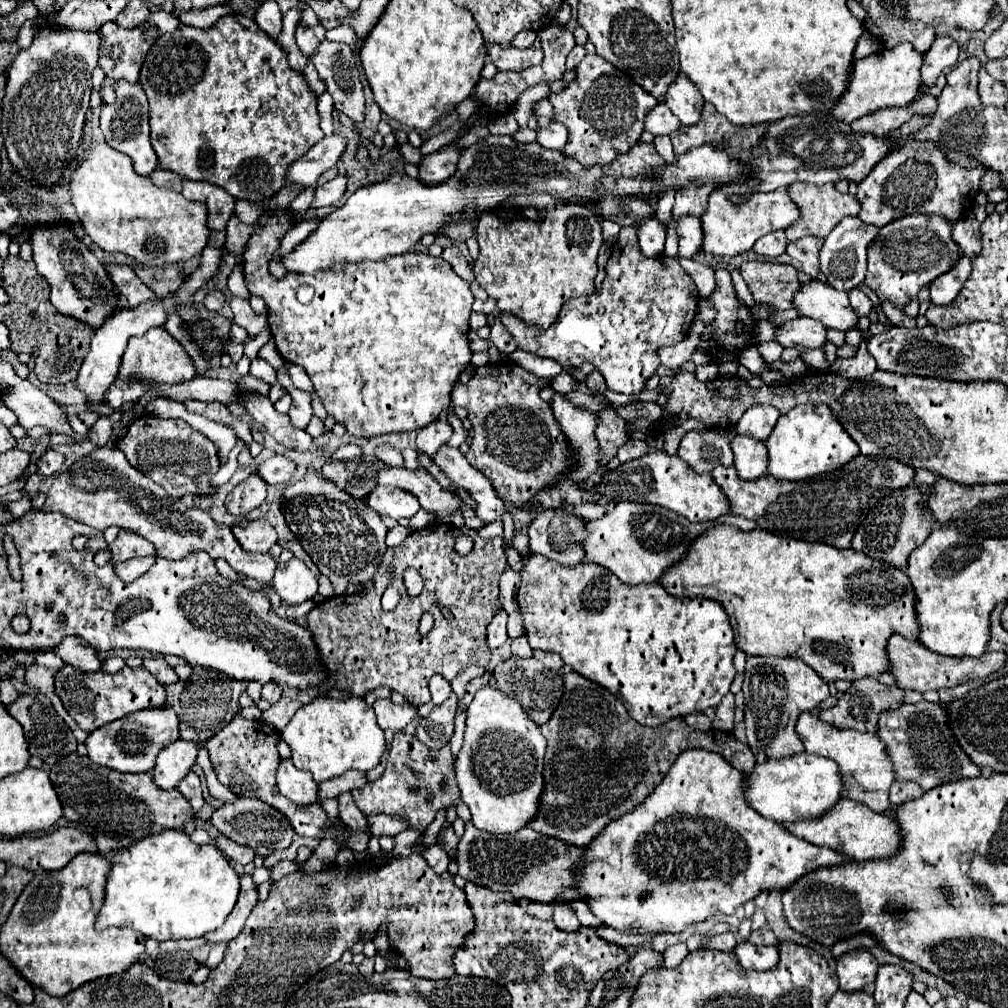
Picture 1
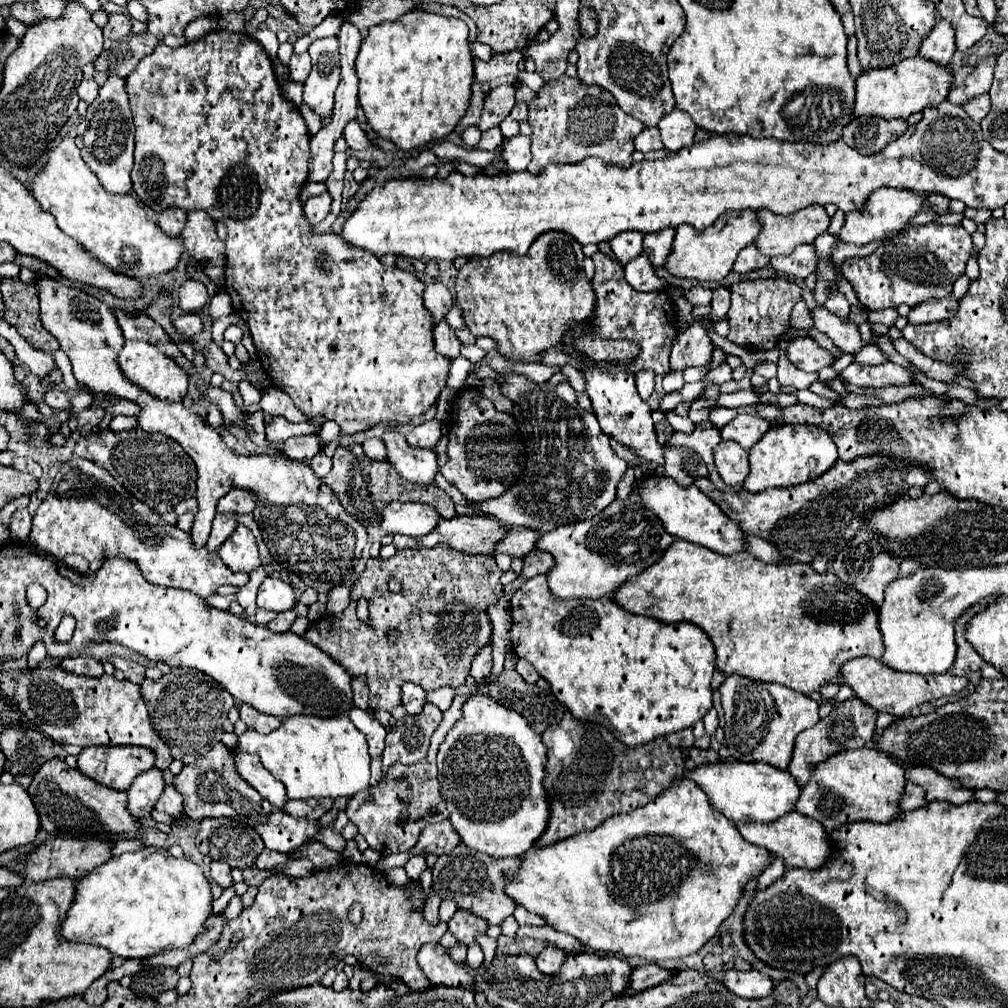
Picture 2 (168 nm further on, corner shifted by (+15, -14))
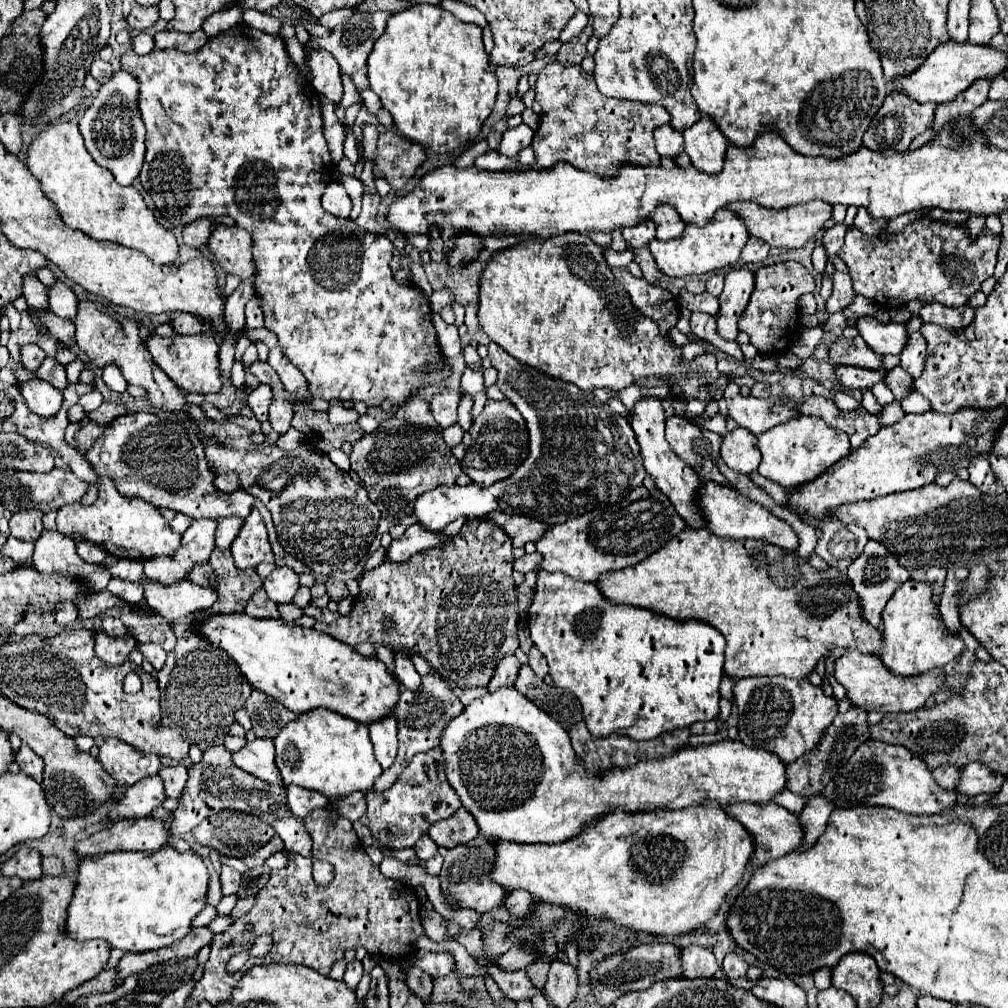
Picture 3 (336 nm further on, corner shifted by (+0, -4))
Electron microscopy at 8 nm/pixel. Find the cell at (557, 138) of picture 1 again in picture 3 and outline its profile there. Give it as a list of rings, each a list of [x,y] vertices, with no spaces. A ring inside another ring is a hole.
[[[521,123],[519,127],[507,129],[503,133],[503,139],[497,147],[497,153],[505,155],[505,157],[515,157],[523,147],[531,145],[531,139],[533,139],[533,129],[527,127],[525,123]]]

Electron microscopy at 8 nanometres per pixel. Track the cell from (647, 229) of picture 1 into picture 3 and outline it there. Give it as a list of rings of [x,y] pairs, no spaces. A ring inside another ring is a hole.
[[[643,219],[639,221],[639,225],[623,229],[623,237],[629,247],[645,247],[655,239],[655,225],[651,219]]]

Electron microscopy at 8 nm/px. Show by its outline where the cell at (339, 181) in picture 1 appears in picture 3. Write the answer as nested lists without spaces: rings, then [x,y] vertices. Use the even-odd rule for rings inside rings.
[[[331,181],[323,193],[323,209],[335,217],[349,217],[351,199],[341,183]]]

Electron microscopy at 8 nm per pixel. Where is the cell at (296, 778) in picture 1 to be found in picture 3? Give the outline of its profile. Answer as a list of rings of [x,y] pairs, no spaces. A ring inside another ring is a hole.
[[[253,739],[247,741],[245,747],[241,747],[237,753],[233,753],[233,763],[267,781],[267,783],[275,783],[281,785],[281,777],[275,765],[275,749],[273,749],[273,741],[271,739]]]

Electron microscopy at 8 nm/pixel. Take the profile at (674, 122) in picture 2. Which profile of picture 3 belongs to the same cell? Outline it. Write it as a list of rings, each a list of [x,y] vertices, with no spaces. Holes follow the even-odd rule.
[[[701,117],[693,127],[683,131],[685,137],[685,153],[689,155],[695,169],[715,175],[723,169],[723,159],[729,143],[723,133],[715,127],[711,117]]]

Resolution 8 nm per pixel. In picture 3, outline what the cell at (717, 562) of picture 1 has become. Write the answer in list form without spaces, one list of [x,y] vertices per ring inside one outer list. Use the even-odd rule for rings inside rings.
[[[687,527],[683,533],[679,533],[679,537],[675,537],[675,541],[669,541],[663,549],[659,549],[659,553],[653,553],[651,557],[647,557],[647,561],[641,561],[639,565],[631,565],[631,569],[621,569],[619,573],[605,573],[603,577],[599,577],[597,589],[601,589],[601,595],[605,595],[611,603],[617,603],[617,605],[625,603],[625,605],[633,605],[633,607],[641,607],[641,609],[645,607],[649,611],[671,617],[675,621],[697,619],[697,621],[703,621],[707,625],[713,625],[727,639],[723,671],[731,679],[745,679],[745,677],[757,677],[757,675],[783,675],[783,677],[791,677],[791,679],[805,679],[815,669],[817,661],[823,655],[829,655],[829,651],[835,649],[835,647],[857,649],[861,653],[877,653],[883,645],[883,635],[875,627],[871,627],[867,621],[863,621],[861,609],[859,609],[859,603],[857,603],[857,595],[855,595],[849,579],[843,573],[839,573],[833,567],[827,569],[827,571],[817,571],[809,563],[805,563],[797,553],[787,551],[787,549],[777,547],[777,545],[771,545],[771,543],[761,541],[761,539],[731,541],[731,539],[715,537],[709,529],[695,531],[695,529]]]

